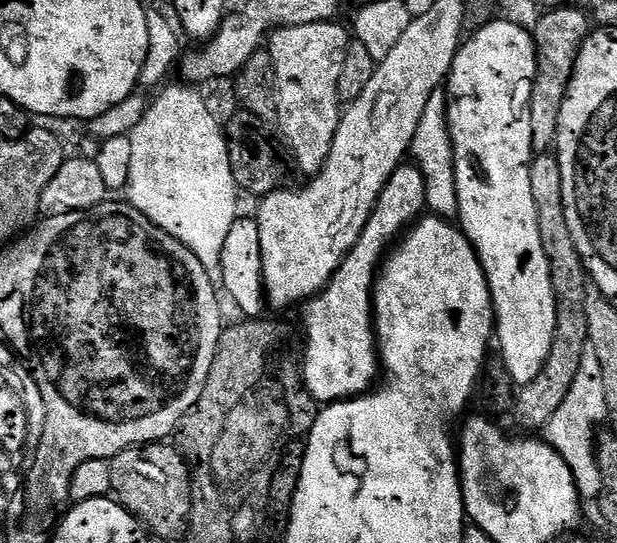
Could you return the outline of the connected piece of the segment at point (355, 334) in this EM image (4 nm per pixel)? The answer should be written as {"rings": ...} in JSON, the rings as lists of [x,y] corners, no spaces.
{"rings":[[[402,163],[391,175],[391,179],[387,179],[355,247],[346,253],[343,263],[328,285],[316,297],[304,302],[306,341],[303,376],[309,394],[315,401],[344,401],[360,397],[374,388],[379,377],[379,354],[373,328],[375,278],[391,246],[426,209],[423,171],[416,164]]]}

